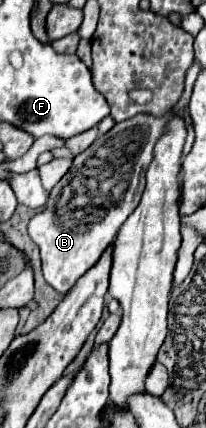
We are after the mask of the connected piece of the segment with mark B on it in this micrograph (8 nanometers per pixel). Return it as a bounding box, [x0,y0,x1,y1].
[29,115,167,293]

